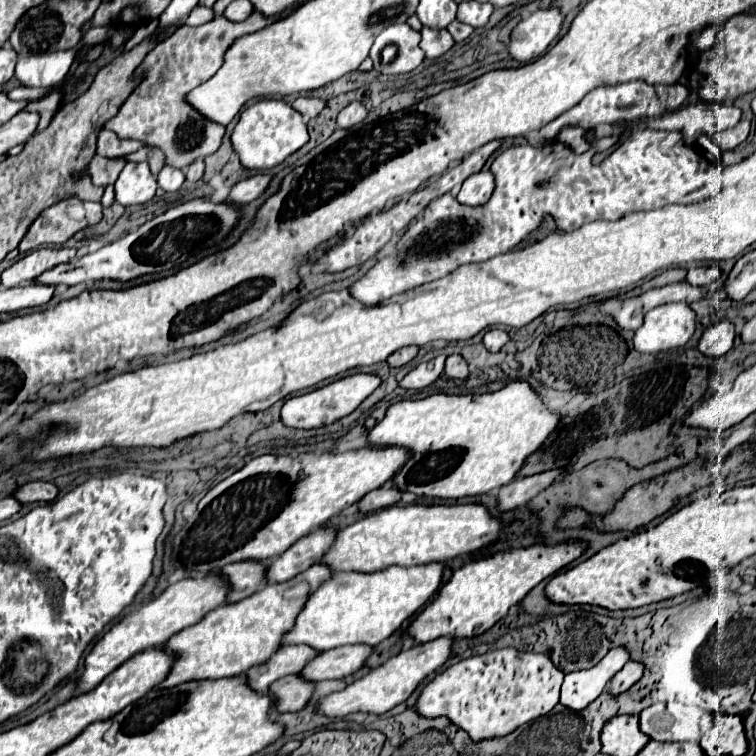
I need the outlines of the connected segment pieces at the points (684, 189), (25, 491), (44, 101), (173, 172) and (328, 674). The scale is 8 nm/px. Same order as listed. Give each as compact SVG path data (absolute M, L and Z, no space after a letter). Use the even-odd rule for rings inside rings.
M638 131L600 165L592 165L592 151L588 151L588 161L586 155L576 155L566 145L554 143L546 155L528 143L510 147L490 167L496 187L486 205L466 207L450 193L432 201L400 237L398 253L380 259L350 287L350 293L366 305L376 305L394 293L404 293L416 285L440 279L460 265L488 261L512 251L530 231L540 227L546 215L552 215L558 229L568 233L598 219L616 221L636 211L660 209L672 203L688 205L714 197L720 193L726 169L734 165L718 163L722 151L712 142L711 135L706 135L706 142L698 144L706 153L698 153L684 143L680 131Z
M34 481L16 491L16 499L22 503L36 503L36 501L54 501L58 495L58 487L46 481Z
M62 91L54 92L38 101L30 102L24 110L37 112L40 115L40 121L36 132L43 131L52 120L56 111L61 106Z
M162 167L156 181L158 181L158 187L162 187L166 193L176 193L184 183L184 171L174 167Z
M344 645L344 649L328 649L310 659L300 671L300 677L310 683L326 679L344 679L358 671L370 653L372 649L348 649L348 645Z

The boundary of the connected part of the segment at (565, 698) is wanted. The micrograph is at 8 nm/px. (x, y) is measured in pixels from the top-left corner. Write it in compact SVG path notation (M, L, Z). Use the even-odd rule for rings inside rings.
M612 649L596 667L568 673L560 689L560 703L570 711L580 713L580 709L588 707L588 703L604 691L604 685L626 665L626 661L626 649Z

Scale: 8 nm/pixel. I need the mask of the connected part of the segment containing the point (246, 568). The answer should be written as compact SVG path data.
M242 561L242 563L232 563L222 567L218 575L222 575L228 583L226 603L236 603L256 593L258 587L264 585L264 565L266 563Z

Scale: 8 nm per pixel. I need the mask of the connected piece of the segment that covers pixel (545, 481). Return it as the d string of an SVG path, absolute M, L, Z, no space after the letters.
M540 473L540 475L532 475L532 477L514 479L512 483L508 483L506 487L500 489L498 511L506 513L506 511L514 511L516 507L526 505L528 499L536 497L536 493L540 493L542 489L552 485L558 475L560 473Z

